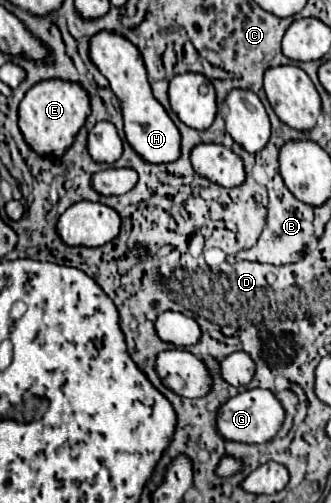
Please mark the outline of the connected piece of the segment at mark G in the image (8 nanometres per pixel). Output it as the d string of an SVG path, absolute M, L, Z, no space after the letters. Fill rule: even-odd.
M254 388L254 390L244 390L238 396L230 398L220 410L218 410L218 432L226 440L236 440L236 442L246 442L246 444L262 444L272 440L278 430L284 424L284 408L280 400L276 400L276 394L270 390Z

